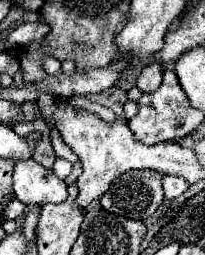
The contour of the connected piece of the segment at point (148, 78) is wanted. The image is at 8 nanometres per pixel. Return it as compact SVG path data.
M154 62L150 66L146 66L140 76L138 76L138 82L136 82L136 88L142 90L142 92L152 92L160 86L162 82L162 68Z

